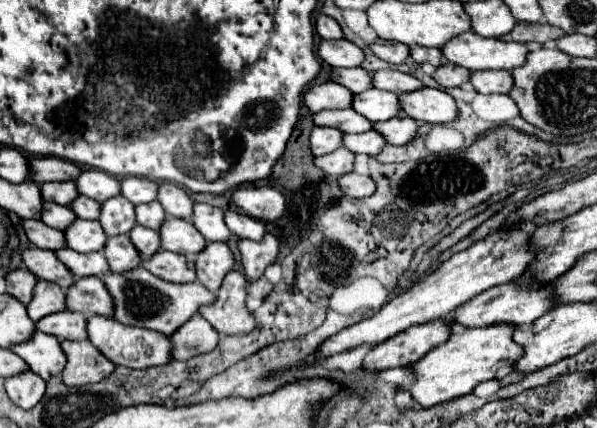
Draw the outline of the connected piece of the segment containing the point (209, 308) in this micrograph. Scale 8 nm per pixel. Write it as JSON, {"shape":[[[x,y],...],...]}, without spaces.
{"shape":[[[230,271],[222,287],[218,289],[216,301],[210,305],[200,307],[200,315],[218,331],[224,335],[240,335],[254,329],[254,317],[246,311],[244,299],[246,299],[248,281],[238,271]]]}

